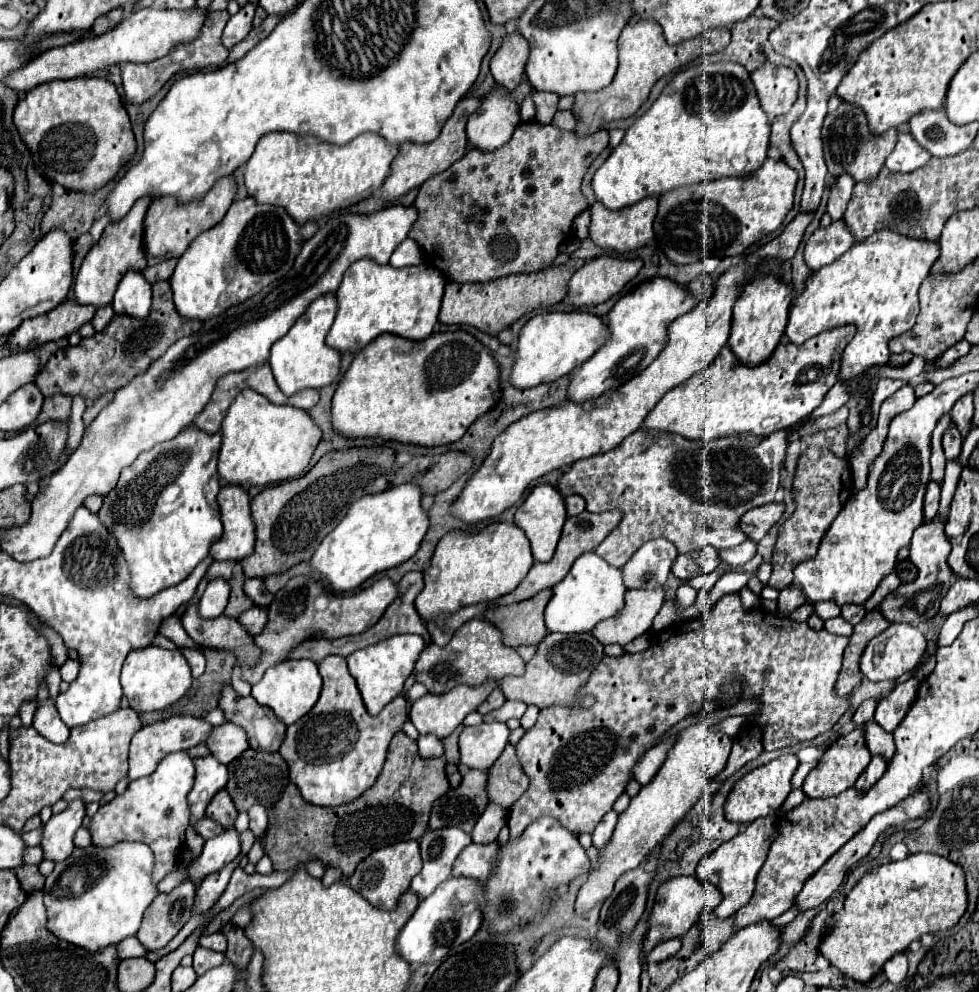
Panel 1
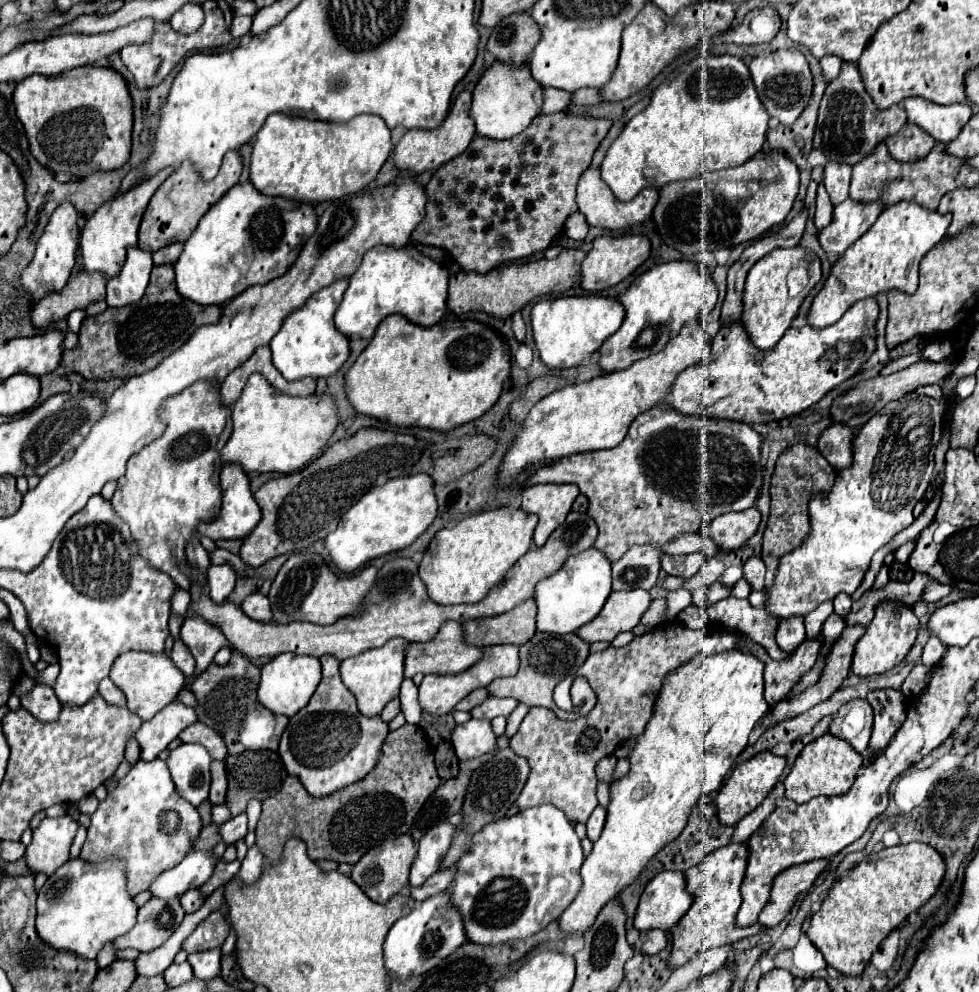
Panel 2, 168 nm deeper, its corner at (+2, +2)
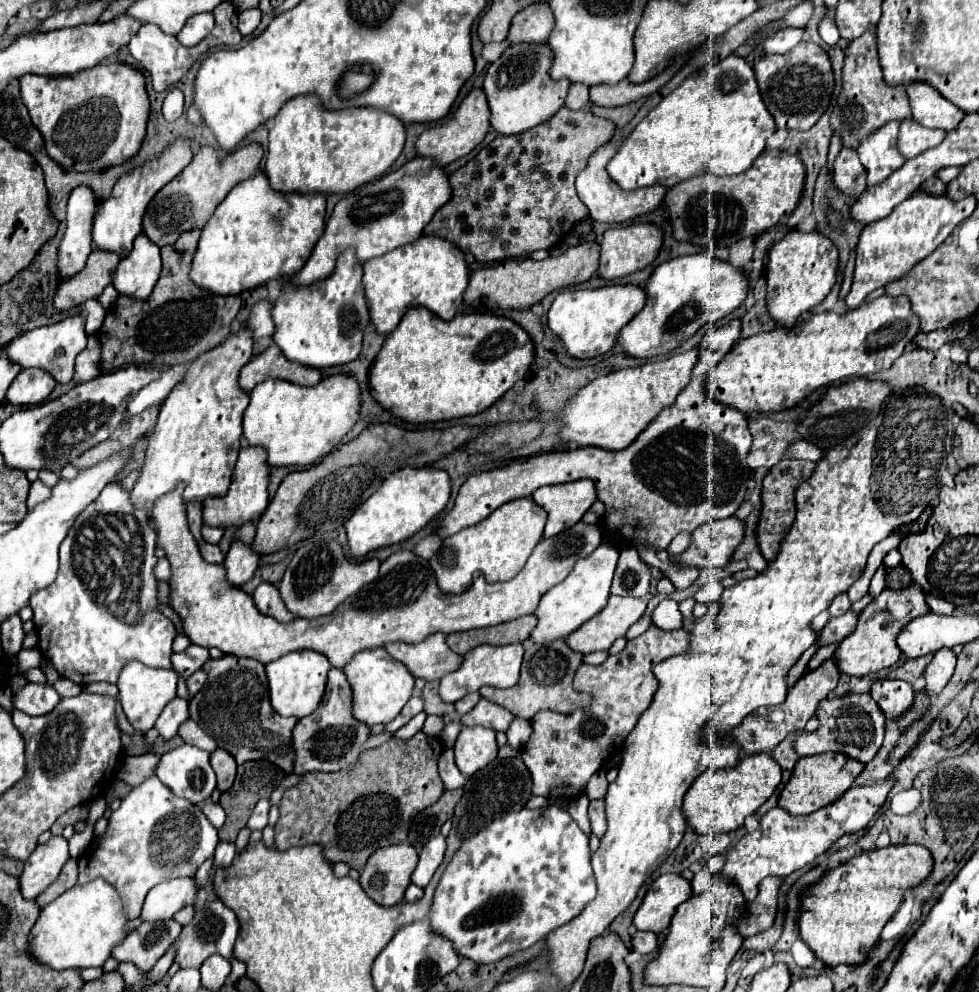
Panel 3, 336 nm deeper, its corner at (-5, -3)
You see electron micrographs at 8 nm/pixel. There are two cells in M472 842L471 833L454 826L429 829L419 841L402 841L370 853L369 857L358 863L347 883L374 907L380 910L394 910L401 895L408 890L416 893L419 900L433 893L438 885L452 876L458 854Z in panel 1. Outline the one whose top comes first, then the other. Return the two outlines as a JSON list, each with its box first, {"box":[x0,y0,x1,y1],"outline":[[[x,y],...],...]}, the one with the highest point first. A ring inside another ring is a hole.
[{"box":[409,826,472,900],"outline":[[[454,826],[427,830],[419,840],[422,870],[412,879],[409,890],[416,893],[419,900],[428,897],[452,876],[458,854],[472,842],[471,833]]]},{"box":[347,841,422,910],"outline":[[[402,841],[370,853],[369,857],[358,863],[347,883],[351,889],[362,895],[374,907],[380,910],[394,910],[401,895],[409,890],[412,879],[420,873],[422,866],[419,841]]]}]

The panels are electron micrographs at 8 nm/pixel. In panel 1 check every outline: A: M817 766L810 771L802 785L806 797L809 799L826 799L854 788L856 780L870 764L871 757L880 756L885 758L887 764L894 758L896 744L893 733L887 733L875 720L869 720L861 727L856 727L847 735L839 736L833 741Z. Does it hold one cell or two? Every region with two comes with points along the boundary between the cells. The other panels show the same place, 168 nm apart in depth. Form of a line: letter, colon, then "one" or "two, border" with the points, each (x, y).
A: two, border (860, 728), (864, 731), (865, 745), (872, 756)

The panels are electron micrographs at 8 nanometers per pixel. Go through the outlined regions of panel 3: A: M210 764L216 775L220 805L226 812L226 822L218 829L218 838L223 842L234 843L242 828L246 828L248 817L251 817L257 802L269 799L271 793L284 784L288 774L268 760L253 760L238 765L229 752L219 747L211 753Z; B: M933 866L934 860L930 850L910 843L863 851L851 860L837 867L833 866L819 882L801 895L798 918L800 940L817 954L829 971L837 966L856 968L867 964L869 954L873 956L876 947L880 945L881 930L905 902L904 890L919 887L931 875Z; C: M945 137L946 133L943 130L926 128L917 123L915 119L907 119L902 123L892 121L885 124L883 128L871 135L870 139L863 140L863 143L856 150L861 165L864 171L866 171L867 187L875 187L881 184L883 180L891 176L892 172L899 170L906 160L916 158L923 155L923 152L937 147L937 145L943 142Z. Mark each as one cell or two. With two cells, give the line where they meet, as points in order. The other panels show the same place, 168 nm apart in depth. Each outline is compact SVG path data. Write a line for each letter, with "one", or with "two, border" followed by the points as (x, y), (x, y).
A: two, border (238, 765), (232, 785), (228, 790), (220, 793)
B: one
C: two, border (900, 123), (897, 129), (896, 146), (906, 159)

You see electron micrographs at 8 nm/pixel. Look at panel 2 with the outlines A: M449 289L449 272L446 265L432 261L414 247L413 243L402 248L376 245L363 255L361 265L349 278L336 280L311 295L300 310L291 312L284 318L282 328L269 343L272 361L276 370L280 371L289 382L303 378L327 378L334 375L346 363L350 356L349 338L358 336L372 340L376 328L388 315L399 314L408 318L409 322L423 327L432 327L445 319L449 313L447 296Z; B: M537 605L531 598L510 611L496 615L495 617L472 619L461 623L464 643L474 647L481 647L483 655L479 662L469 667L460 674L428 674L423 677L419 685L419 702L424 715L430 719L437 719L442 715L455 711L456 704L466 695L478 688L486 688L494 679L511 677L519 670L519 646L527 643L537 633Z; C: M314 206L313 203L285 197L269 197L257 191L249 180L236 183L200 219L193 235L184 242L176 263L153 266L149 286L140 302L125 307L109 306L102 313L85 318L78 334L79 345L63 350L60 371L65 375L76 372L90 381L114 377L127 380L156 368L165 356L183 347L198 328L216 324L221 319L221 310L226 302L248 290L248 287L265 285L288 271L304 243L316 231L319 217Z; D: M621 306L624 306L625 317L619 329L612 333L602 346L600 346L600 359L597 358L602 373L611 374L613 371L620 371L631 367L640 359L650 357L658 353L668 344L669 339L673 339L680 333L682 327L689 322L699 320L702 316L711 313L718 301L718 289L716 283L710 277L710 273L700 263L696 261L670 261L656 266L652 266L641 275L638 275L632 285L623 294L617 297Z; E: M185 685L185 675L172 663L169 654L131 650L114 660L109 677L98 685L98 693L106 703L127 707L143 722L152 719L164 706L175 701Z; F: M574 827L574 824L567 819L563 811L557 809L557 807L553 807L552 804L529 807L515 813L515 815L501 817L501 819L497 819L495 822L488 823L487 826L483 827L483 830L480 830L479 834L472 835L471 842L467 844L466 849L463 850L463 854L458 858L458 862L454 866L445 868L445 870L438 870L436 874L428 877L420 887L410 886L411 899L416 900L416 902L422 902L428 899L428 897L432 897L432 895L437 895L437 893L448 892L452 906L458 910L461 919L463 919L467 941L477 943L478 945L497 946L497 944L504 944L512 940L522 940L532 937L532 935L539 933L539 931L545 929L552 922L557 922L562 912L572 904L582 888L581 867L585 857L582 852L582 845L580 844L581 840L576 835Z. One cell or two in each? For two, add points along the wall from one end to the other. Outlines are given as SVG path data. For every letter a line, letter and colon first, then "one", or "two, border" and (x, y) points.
A: two, border (349, 278), (347, 287), (332, 320), (334, 326), (348, 338)
B: two, border (518, 646), (513, 643), (500, 643), (482, 648)
C: two, border (173, 264), (176, 289), (183, 296), (201, 305), (222, 306)
D: one
E: two, border (109, 677), (111, 682), (123, 694), (126, 706)
F: two, border (454, 865), (454, 877), (446, 889), (447, 891)

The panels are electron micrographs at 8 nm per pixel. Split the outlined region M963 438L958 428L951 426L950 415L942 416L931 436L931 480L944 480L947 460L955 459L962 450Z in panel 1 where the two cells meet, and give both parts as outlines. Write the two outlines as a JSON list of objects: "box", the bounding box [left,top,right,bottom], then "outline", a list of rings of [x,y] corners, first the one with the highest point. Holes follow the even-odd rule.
[{"box":[930,415,951,482],"outline":[[[950,415],[942,416],[939,424],[936,424],[936,428],[932,431],[931,436],[931,456],[930,456],[930,466],[931,466],[931,480],[936,480],[941,482],[944,480],[945,470],[947,460],[945,453],[942,448],[942,437],[946,428],[951,426]]]},{"box":[942,426,963,460],"outline":[[[956,426],[946,428],[942,437],[942,448],[946,456],[946,460],[955,459],[960,455],[962,450],[963,438],[960,436]]]}]

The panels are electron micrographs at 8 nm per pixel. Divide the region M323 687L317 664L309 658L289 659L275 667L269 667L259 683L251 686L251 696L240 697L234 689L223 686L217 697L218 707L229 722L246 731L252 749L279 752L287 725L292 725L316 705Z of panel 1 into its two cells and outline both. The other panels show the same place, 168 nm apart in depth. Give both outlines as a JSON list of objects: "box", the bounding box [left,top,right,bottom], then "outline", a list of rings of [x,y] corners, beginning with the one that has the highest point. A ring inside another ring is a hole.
[{"box":[251,658,323,725],"outline":[[[309,658],[289,659],[269,667],[259,683],[251,686],[251,696],[259,705],[270,708],[284,725],[292,725],[316,705],[323,687],[317,664]]]},{"box":[217,685,287,752],"outline":[[[230,685],[223,686],[221,694],[217,699],[218,707],[224,711],[228,721],[234,723],[234,725],[239,725],[239,727],[246,731],[249,745],[252,749],[279,752],[287,726],[276,718],[276,715],[274,715],[270,708],[259,705],[252,696],[240,697]]]}]

